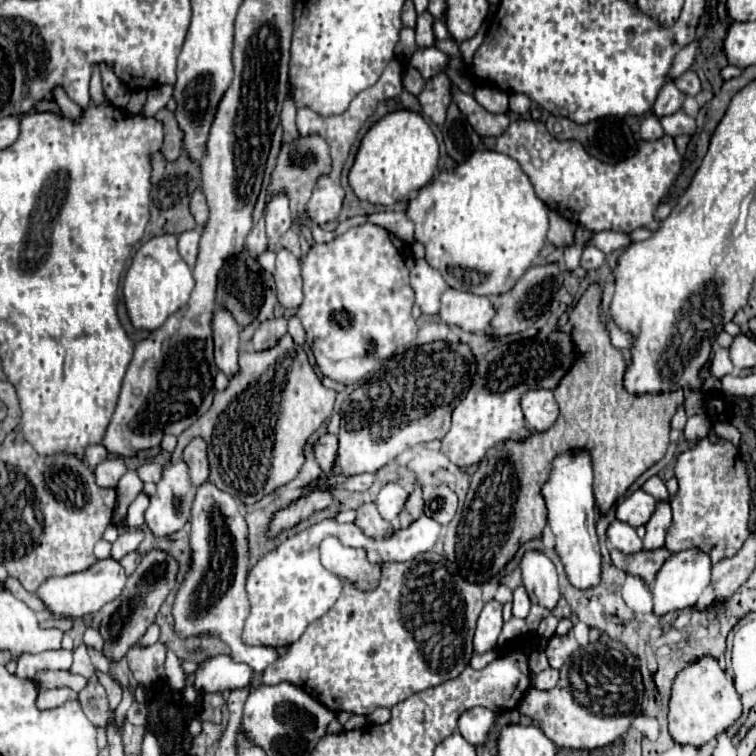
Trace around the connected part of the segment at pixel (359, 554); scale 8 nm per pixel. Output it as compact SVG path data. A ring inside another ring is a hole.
M330 536L320 544L320 554L326 570L338 574L340 578L352 580L362 590L370 590L378 582L380 568L374 568L374 564L366 560L362 550L346 548Z

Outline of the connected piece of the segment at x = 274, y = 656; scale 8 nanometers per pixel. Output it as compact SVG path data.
M204 482L196 490L196 498L192 504L190 546L194 566L180 586L172 608L176 632L180 636L196 636L206 632L214 634L230 646L230 656L236 662L244 662L256 674L262 674L266 666L278 660L278 652L274 648L250 648L240 640L240 630L248 616L248 600L244 590L248 574L246 522L240 516L238 502L228 492L216 488L216 484L212 482Z

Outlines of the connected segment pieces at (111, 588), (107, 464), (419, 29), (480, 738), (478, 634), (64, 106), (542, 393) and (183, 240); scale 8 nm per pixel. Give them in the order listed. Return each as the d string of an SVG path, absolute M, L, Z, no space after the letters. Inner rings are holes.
M104 558L104 560L98 560L96 564L92 564L84 572L76 572L76 574L46 580L38 588L38 596L44 600L46 608L52 614L70 616L70 618L84 618L84 616L90 616L90 614L98 612L104 604L116 600L122 594L122 590L126 586L126 580L128 580L128 576L126 576L124 568L120 566L120 562L114 560L114 558Z
M108 456L104 462L100 462L96 466L96 484L98 486L114 486L118 484L118 480L126 474L126 464L124 458L120 456Z
M422 12L416 20L416 44L420 48L432 46L434 44L434 30L432 30L434 18L428 12Z
M470 708L458 718L458 732L470 744L484 744L492 736L494 712L488 708Z
M490 600L484 604L474 632L474 650L486 652L496 648L496 640L502 628L502 604L496 600Z
M54 86L54 88L52 88L52 96L56 98L56 104L60 106L60 110L62 110L66 116L70 116L72 120L80 116L80 112L82 112L80 106L68 98L68 94L62 90L62 86Z
M544 388L528 390L526 394L522 394L520 406L522 406L528 426L538 432L550 428L550 424L558 416L558 404L556 404L552 392L544 390Z
M188 230L178 236L178 252L186 260L186 264L190 264L190 268L196 264L198 244L200 244L200 230Z

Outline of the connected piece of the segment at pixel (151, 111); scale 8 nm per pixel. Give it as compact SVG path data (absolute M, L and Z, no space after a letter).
M162 84L162 86L152 88L148 92L148 100L144 104L144 114L146 116L154 116L160 108L164 108L168 104L172 94L174 94L174 86L170 86L170 84Z

